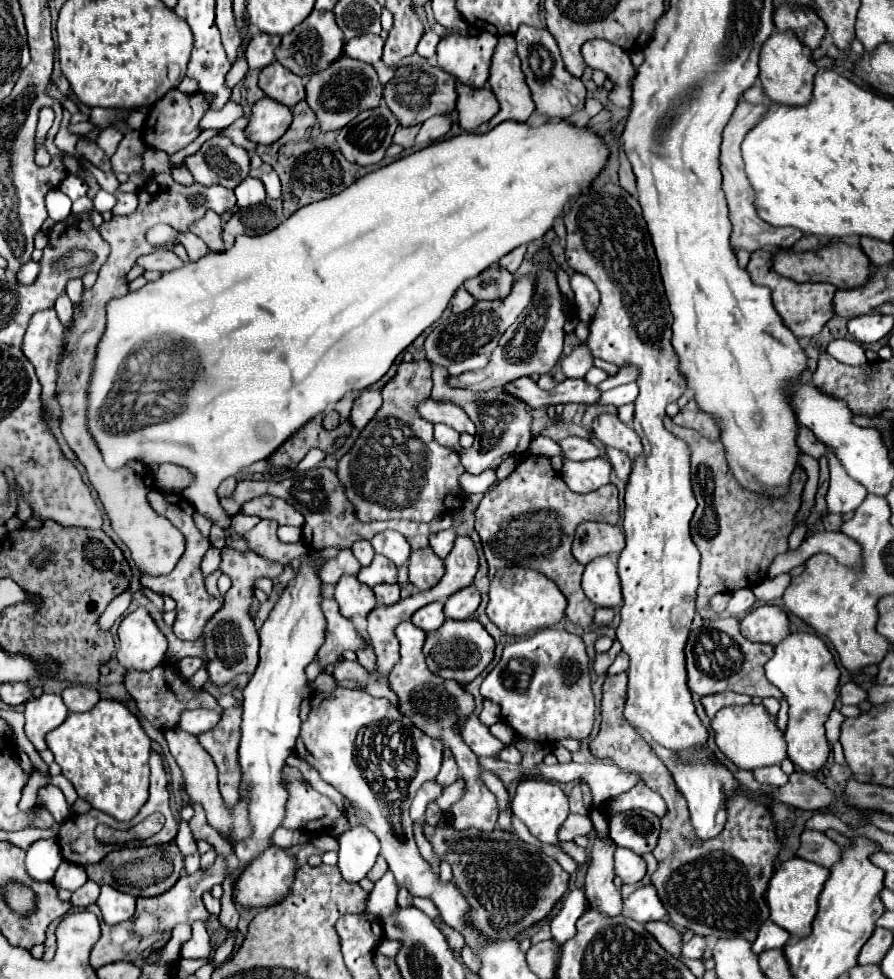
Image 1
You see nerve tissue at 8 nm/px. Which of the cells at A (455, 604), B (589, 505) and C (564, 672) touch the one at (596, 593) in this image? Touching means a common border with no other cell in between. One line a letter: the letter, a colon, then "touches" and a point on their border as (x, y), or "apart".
A: apart
B: touches (583, 590)
C: apart

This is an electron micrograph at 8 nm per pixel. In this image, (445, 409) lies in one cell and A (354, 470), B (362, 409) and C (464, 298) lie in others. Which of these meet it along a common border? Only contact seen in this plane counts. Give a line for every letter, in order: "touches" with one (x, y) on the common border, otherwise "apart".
A: touches (418, 414)
B: apart
C: apart

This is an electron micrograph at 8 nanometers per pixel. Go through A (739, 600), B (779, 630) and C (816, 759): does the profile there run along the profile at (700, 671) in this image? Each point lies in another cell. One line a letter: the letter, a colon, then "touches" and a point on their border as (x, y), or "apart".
A: touches (732, 615)
B: touches (750, 639)
C: touches (768, 679)

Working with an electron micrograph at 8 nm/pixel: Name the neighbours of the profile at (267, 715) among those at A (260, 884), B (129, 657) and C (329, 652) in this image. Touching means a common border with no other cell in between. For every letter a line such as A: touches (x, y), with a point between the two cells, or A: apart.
A: touches (257, 856)
B: apart
C: touches (324, 627)

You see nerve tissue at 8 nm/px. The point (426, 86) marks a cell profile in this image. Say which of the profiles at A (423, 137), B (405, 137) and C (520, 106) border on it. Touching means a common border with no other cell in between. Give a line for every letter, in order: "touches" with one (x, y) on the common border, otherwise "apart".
A: touches (436, 115)
B: touches (409, 125)
C: apart

